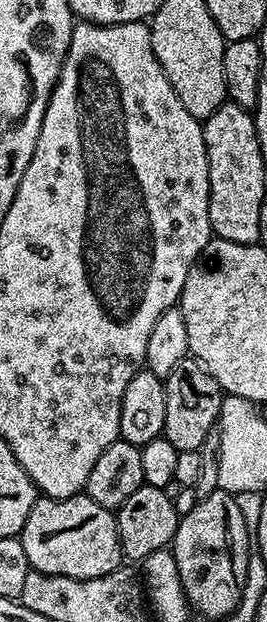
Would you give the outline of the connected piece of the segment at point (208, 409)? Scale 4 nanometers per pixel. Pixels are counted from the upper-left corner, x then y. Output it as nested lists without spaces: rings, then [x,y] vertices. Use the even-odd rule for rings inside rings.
[[[187,357],[164,380],[167,397],[167,417],[163,438],[171,441],[177,451],[200,451],[207,433],[218,426],[221,418],[221,386],[211,377],[211,373],[192,357]]]

